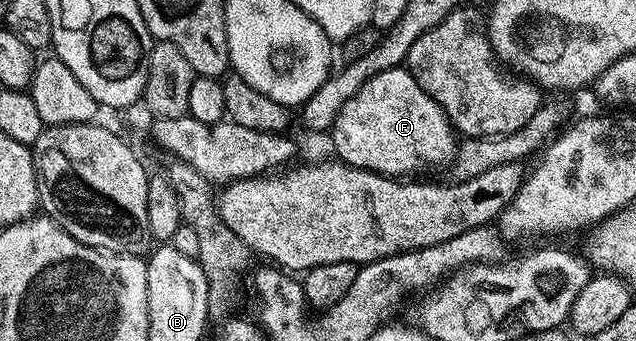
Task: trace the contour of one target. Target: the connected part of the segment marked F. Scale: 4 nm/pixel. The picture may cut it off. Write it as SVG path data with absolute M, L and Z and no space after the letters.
M406 67L382 71L382 75L374 75L374 79L366 79L366 83L358 89L358 95L348 99L342 107L342 111L338 111L330 130L330 136L332 136L332 145L336 148L335 156L339 160L359 169L368 169L371 173L383 173L385 177L397 179L408 179L413 175L420 175L416 173L422 172L423 169L436 169L439 165L451 166L452 160L456 158L458 148L458 134L449 123L448 116L444 114L442 107L438 107L438 103L434 103L434 99L430 99L430 95L426 95L426 91L422 91L422 87L418 87L418 79L414 79L414 75Z

